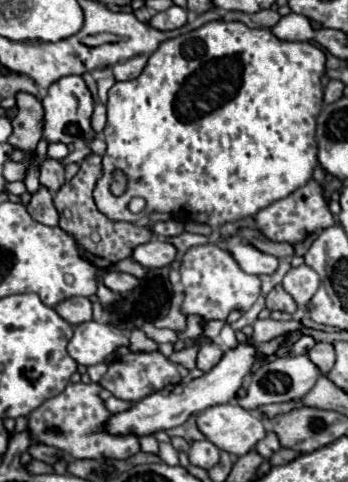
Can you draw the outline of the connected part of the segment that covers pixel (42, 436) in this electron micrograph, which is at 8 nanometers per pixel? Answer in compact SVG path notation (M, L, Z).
M69 383L63 393L33 409L33 413L27 415L27 431L31 443L55 447L73 459L101 459L101 455L113 459L129 459L135 455L139 451L139 437L135 433L111 435L107 431L107 421L113 413L107 411L103 399L99 397L101 389L103 387L99 383Z

